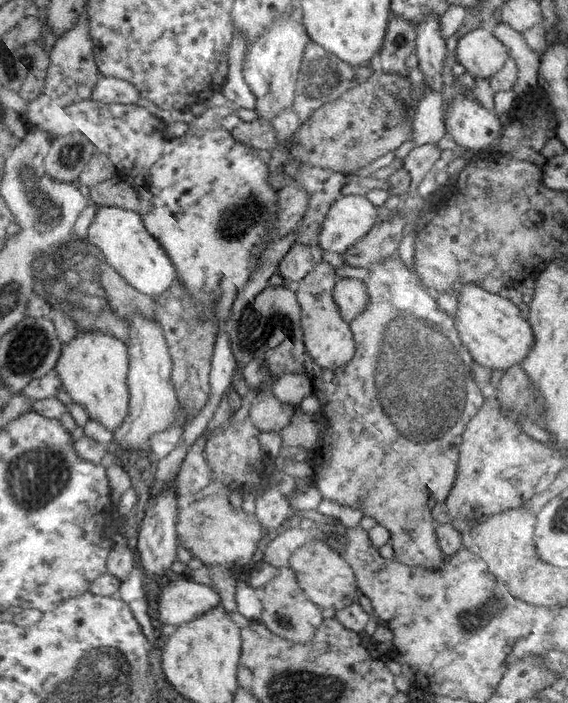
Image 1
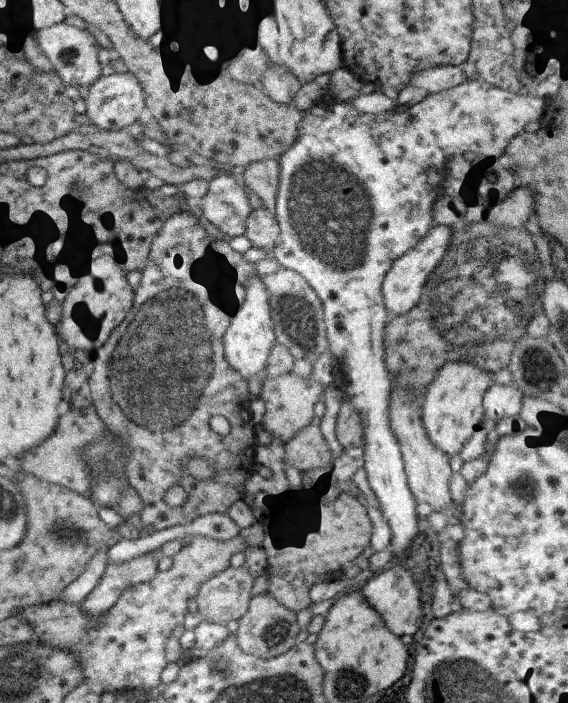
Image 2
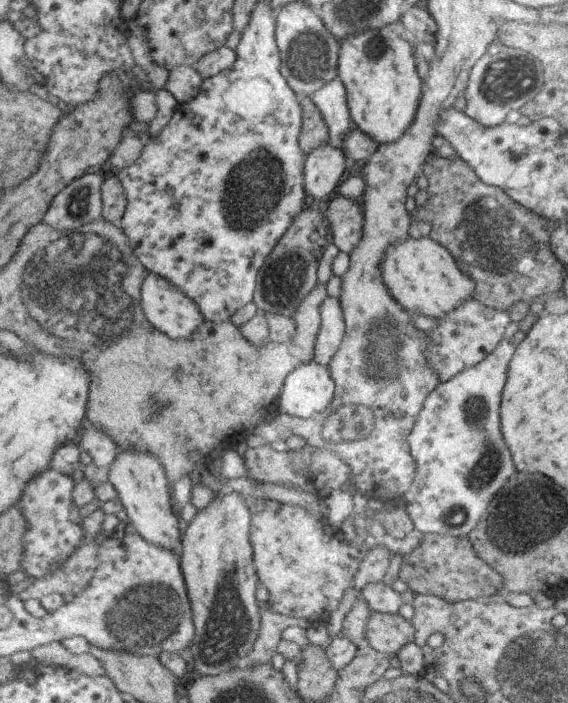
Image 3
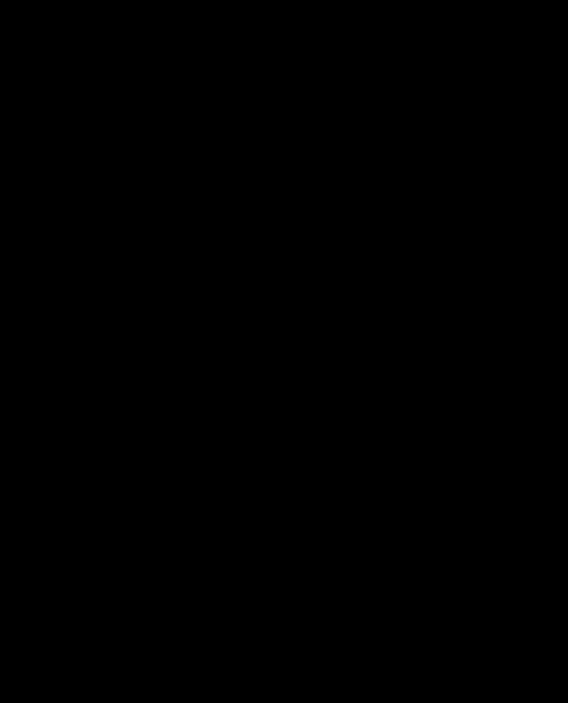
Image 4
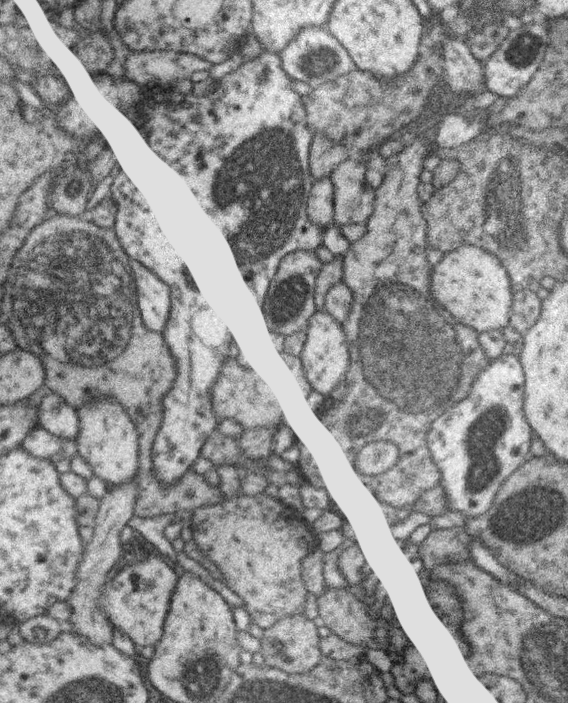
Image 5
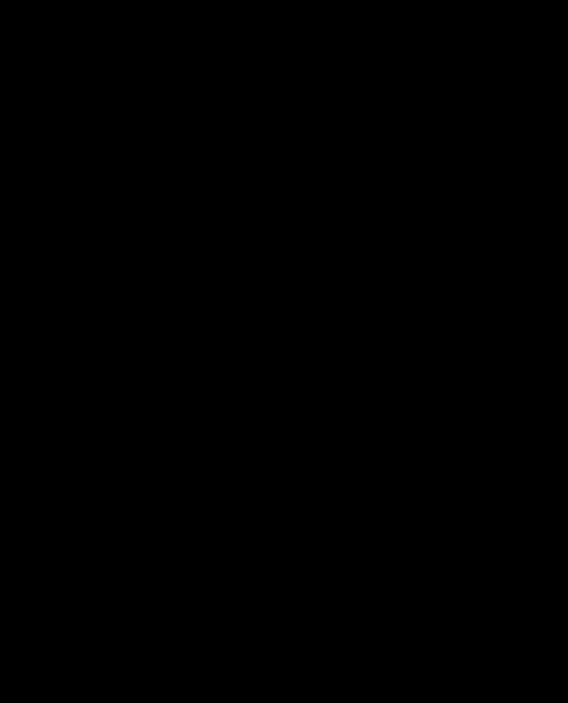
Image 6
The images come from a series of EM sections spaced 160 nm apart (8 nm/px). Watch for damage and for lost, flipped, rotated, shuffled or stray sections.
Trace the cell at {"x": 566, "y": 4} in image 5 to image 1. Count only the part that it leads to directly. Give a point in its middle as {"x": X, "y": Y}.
{"x": 521, "y": 12}

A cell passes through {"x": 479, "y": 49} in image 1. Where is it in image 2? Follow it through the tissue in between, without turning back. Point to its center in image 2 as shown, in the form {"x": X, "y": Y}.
{"x": 74, "y": 51}

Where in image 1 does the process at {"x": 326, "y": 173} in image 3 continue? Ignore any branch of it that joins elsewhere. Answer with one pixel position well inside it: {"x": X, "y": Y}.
{"x": 300, "y": 262}

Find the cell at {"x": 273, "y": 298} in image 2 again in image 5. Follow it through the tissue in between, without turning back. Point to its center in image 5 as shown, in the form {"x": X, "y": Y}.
{"x": 290, "y": 303}

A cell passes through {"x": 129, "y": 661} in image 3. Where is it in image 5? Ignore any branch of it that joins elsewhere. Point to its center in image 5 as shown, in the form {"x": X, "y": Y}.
{"x": 89, "y": 618}

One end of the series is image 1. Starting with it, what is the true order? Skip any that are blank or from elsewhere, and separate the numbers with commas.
1, 2, 5, 3

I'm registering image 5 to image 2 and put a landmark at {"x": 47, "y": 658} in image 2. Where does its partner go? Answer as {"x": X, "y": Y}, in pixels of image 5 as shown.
{"x": 537, "y": 647}

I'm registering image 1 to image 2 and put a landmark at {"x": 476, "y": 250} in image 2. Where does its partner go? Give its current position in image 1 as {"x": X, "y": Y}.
{"x": 83, "y": 241}

